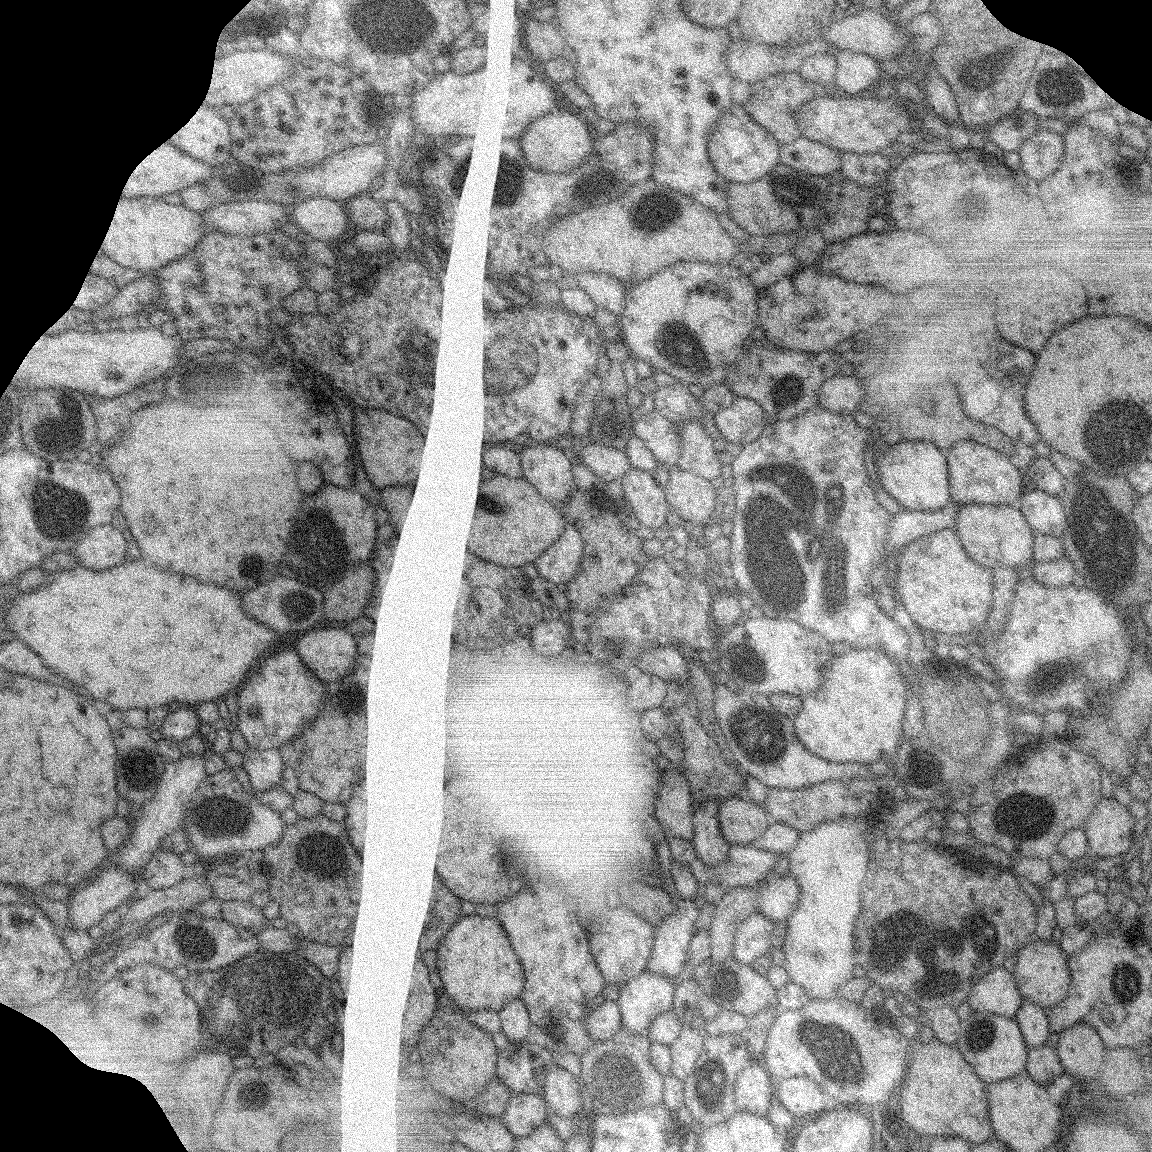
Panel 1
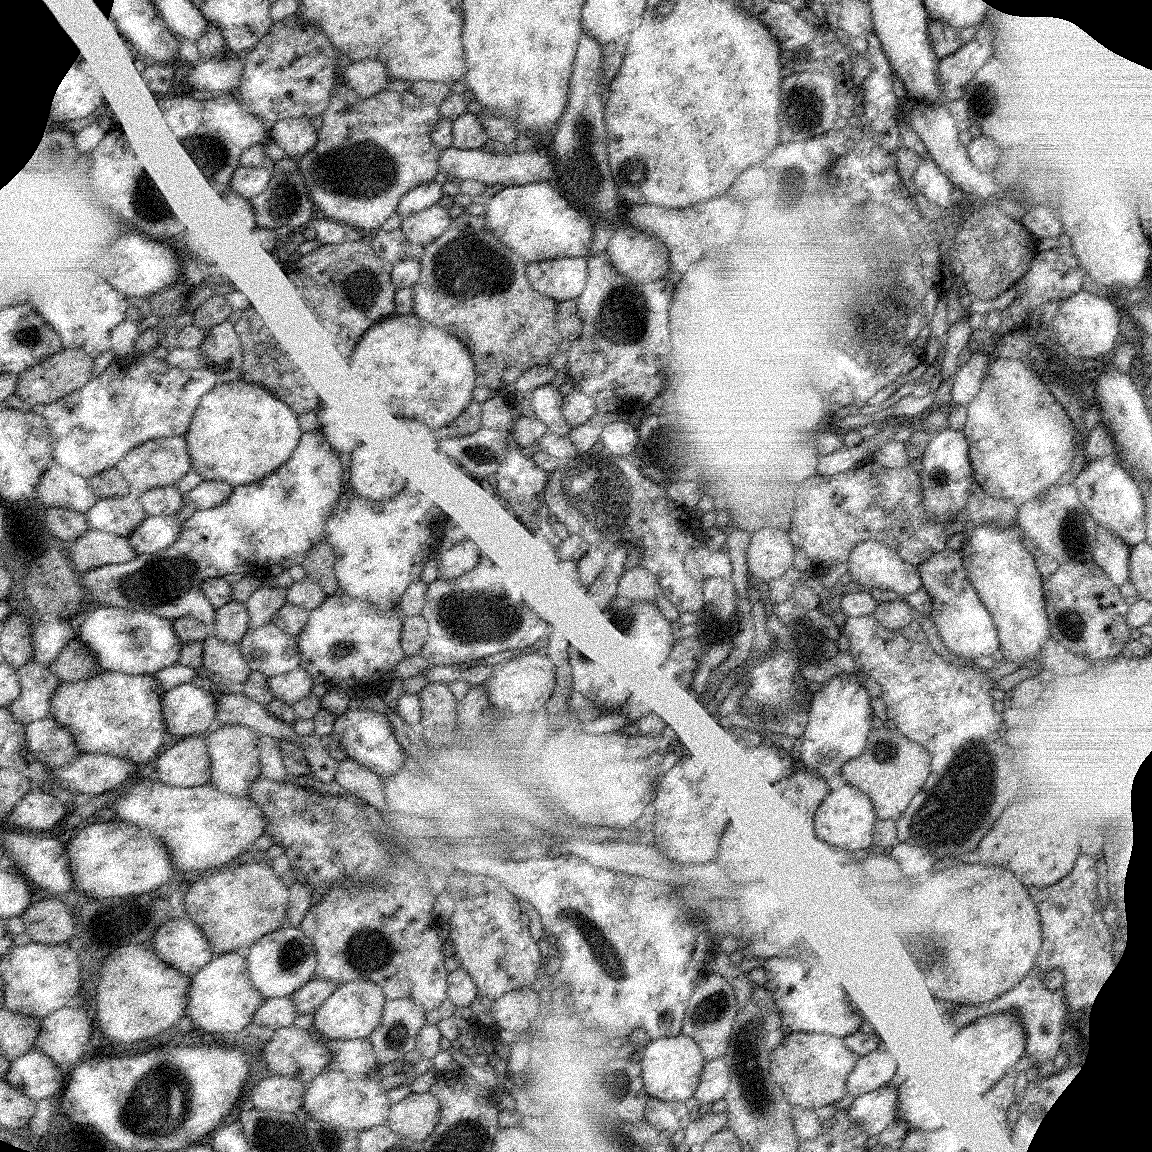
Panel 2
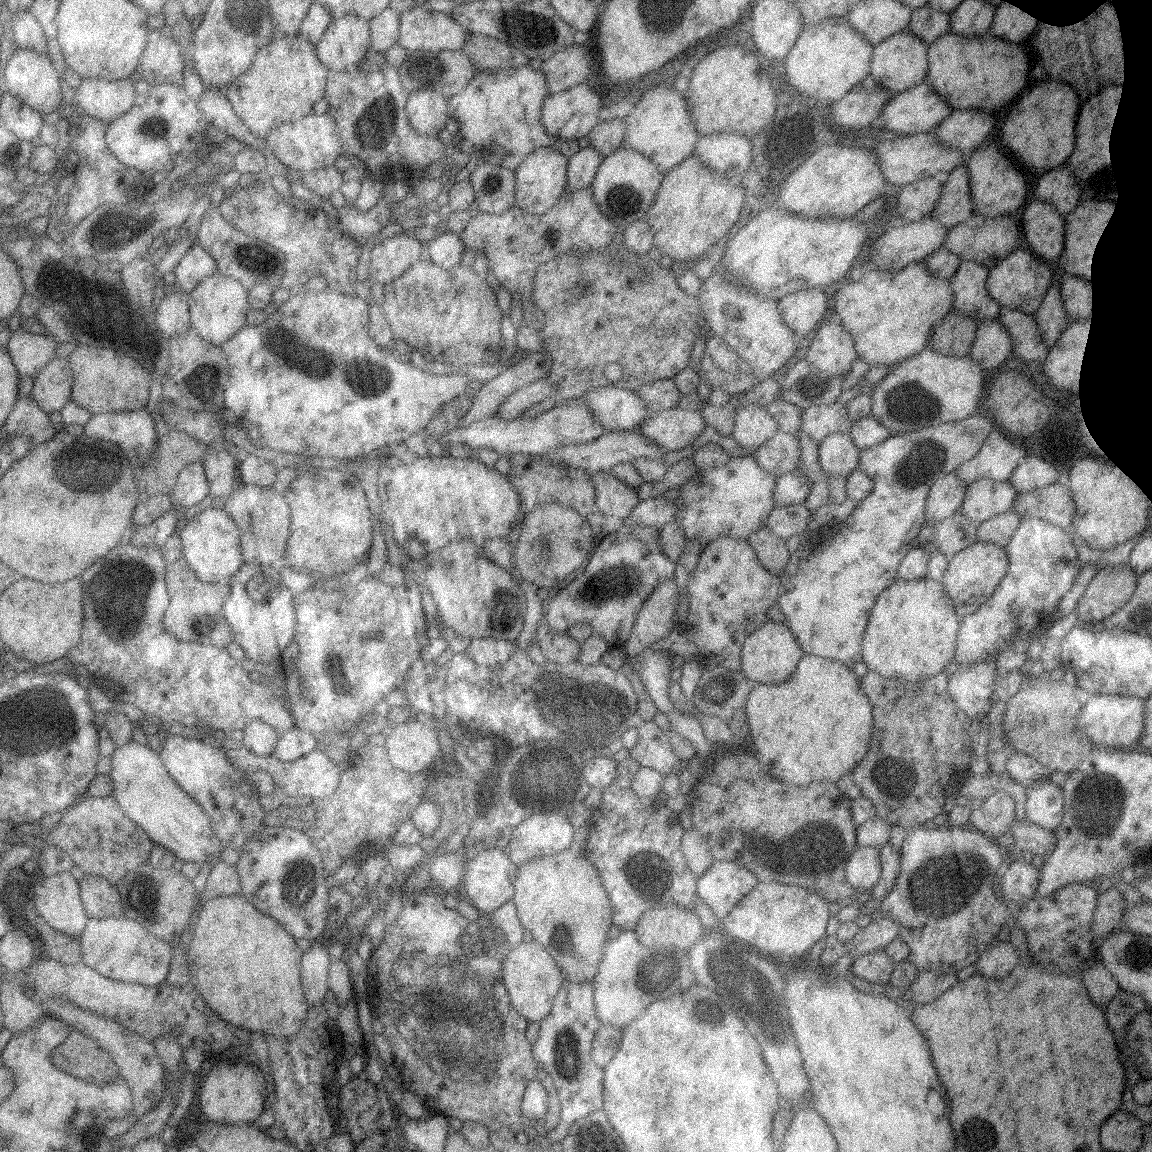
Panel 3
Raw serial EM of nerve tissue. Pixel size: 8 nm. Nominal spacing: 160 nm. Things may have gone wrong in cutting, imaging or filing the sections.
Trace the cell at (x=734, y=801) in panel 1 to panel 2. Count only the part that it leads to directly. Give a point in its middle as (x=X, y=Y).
(x=439, y=718)

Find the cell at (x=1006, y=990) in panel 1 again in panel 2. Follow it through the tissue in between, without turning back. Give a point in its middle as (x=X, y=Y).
(x=388, y=934)

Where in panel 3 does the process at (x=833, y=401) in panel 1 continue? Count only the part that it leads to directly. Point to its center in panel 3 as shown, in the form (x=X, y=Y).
(x=260, y=739)

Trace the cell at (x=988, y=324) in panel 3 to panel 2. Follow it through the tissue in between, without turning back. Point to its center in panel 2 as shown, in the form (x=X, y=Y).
(x=49, y=639)

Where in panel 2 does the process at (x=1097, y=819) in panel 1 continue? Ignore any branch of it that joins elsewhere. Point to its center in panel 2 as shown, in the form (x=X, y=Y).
(x=518, y=1009)

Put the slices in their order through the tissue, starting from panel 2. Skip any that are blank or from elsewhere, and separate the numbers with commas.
2, 3, 1

